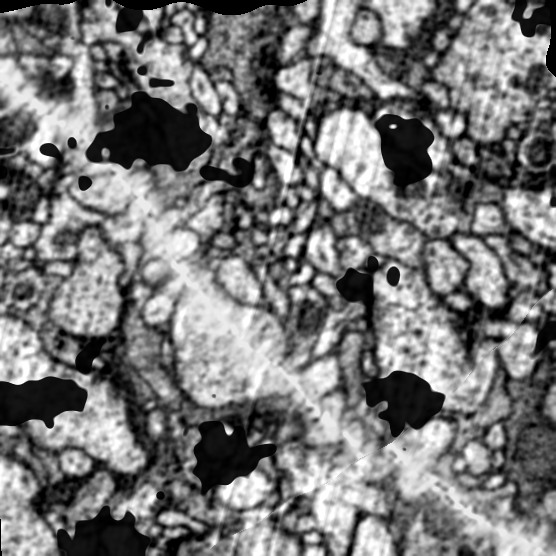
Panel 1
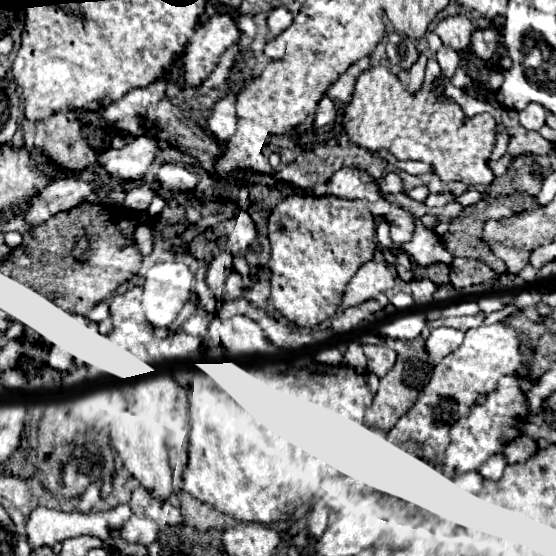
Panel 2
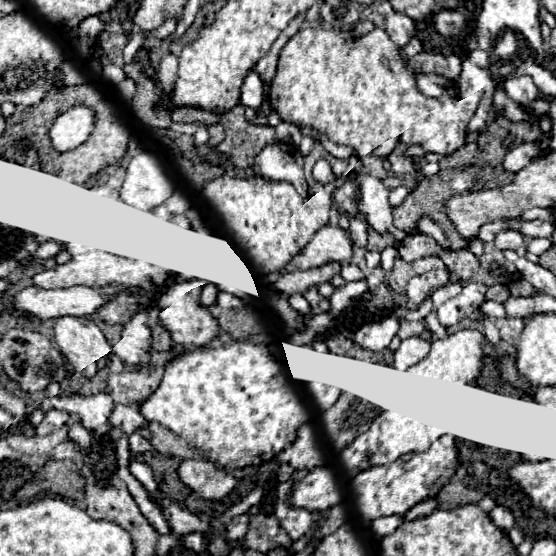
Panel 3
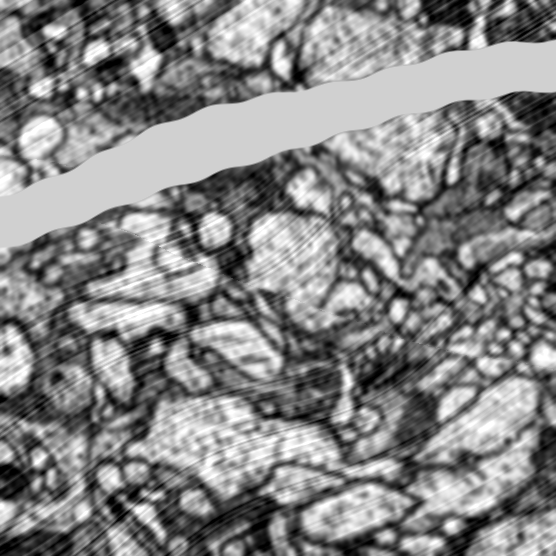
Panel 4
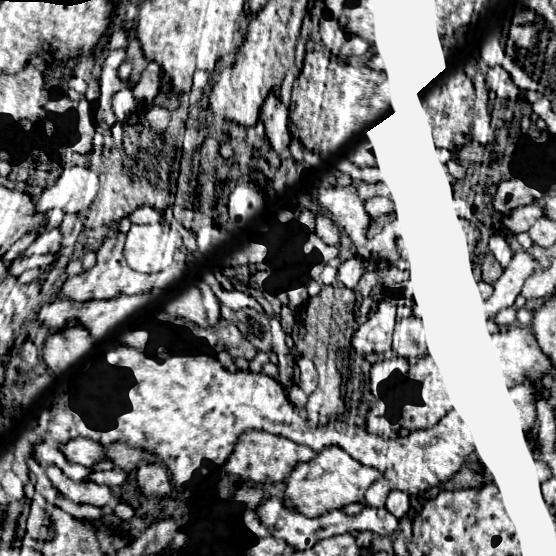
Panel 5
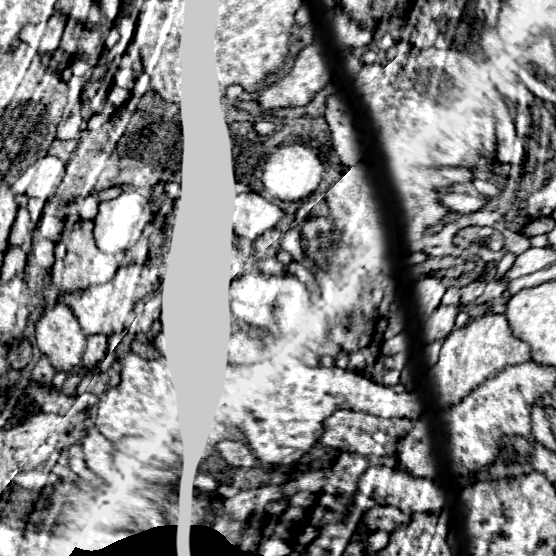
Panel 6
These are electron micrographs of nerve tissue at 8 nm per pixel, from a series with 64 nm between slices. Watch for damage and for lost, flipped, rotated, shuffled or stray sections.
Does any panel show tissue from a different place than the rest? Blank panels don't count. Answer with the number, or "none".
none

